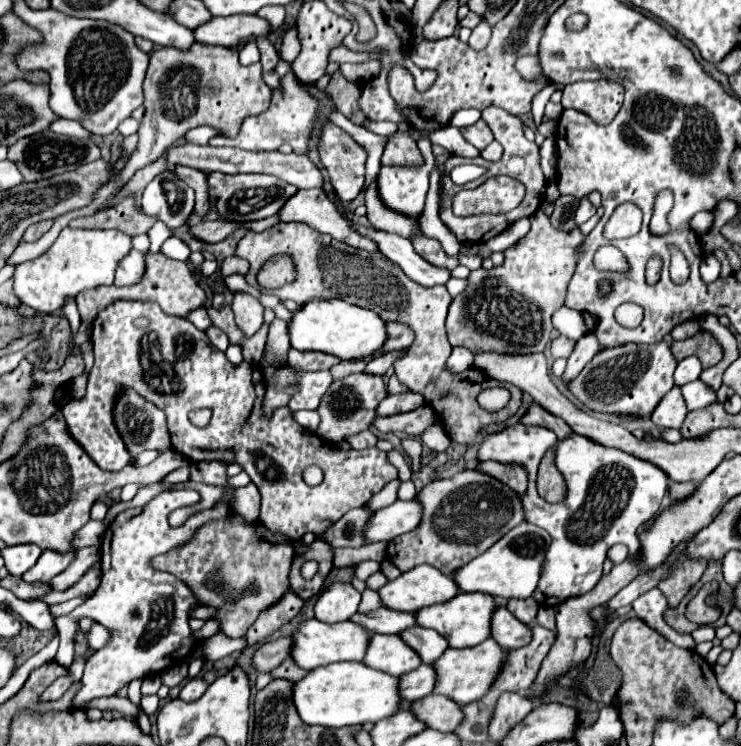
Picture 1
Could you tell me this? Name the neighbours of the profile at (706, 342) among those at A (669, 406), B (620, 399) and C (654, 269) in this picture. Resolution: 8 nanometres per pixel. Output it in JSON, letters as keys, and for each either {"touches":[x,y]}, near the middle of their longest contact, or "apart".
{"A":"apart","B":{"touches":[672,353]},"C":"apart"}

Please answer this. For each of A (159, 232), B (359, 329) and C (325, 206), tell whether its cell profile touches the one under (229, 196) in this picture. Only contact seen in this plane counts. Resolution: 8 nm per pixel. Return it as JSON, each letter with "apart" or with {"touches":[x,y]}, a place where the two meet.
{"A":"apart","B":"apart","C":{"touches":[286,200]}}

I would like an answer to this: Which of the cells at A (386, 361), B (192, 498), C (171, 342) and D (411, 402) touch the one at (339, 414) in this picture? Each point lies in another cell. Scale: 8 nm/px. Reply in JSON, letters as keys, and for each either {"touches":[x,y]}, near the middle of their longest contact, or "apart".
{"A":{"touches":[371,374]},"B":"apart","C":{"touches":[325,439]},"D":{"touches":[378,404]}}

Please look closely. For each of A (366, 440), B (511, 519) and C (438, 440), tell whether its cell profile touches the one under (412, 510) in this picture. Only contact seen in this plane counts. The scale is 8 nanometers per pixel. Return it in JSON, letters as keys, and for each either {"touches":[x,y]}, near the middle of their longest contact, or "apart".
{"A":"apart","B":{"touches":[415,527]},"C":"apart"}

